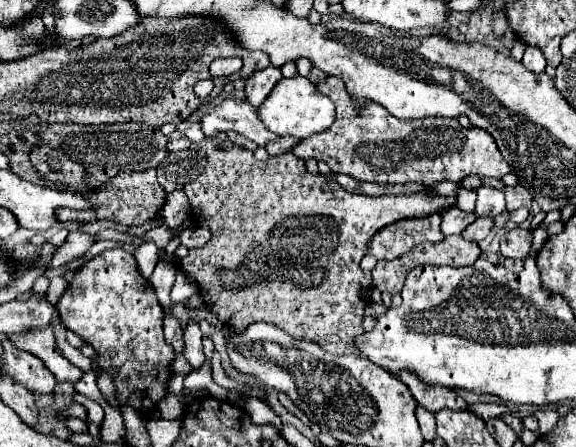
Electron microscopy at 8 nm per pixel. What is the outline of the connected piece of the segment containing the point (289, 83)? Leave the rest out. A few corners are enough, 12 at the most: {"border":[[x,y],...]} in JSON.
{"border":[[307,77],[281,79],[257,107],[275,135],[329,129],[335,105]]}

